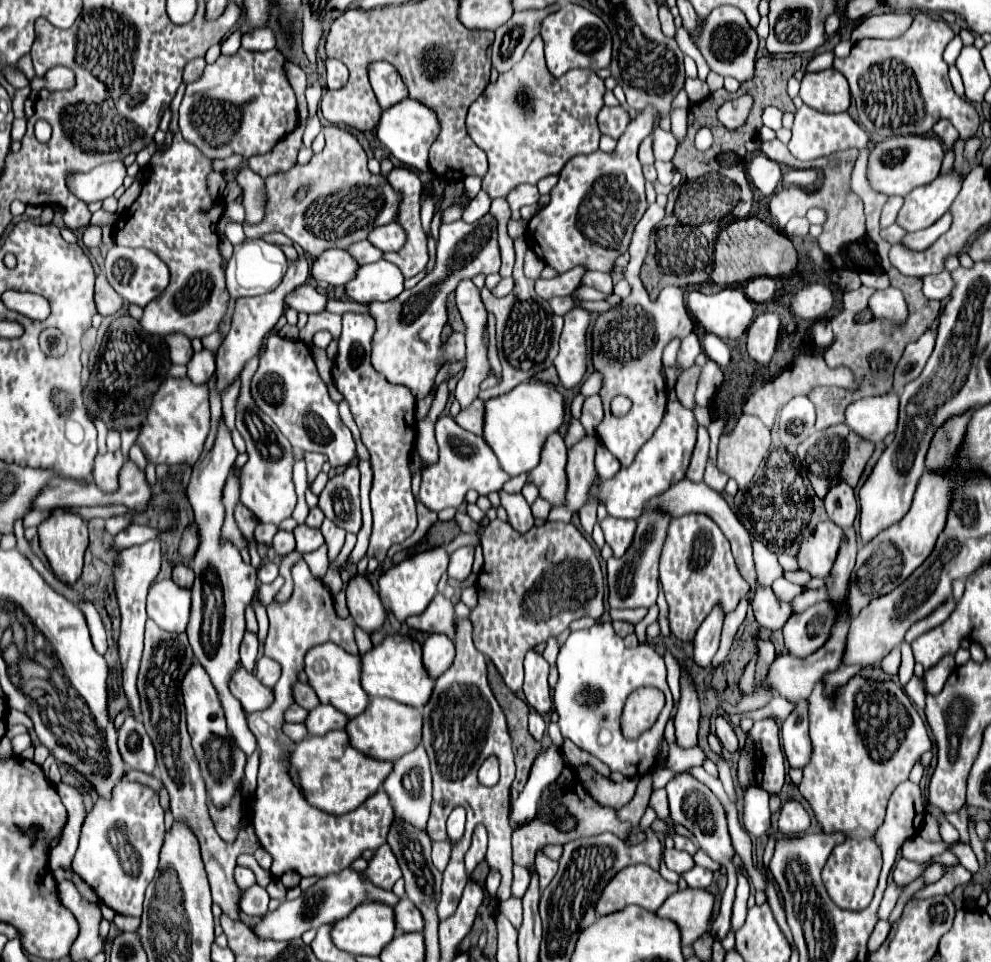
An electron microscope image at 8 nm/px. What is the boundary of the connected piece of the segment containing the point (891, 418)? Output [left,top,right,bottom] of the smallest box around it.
[846,396,898,442]

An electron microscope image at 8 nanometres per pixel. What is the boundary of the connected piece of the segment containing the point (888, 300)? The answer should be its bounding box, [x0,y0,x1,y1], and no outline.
[868,288,908,326]

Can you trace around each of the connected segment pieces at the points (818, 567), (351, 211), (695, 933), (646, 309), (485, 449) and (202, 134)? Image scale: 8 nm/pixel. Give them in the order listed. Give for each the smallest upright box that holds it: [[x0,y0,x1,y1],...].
[[798,520,846,578],[244,126,400,258],[658,888,714,946],[592,204,696,468],[420,416,510,512],[180,48,298,160]]

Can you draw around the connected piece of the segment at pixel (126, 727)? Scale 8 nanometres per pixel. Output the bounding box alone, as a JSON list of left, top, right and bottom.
[118,716,156,774]

